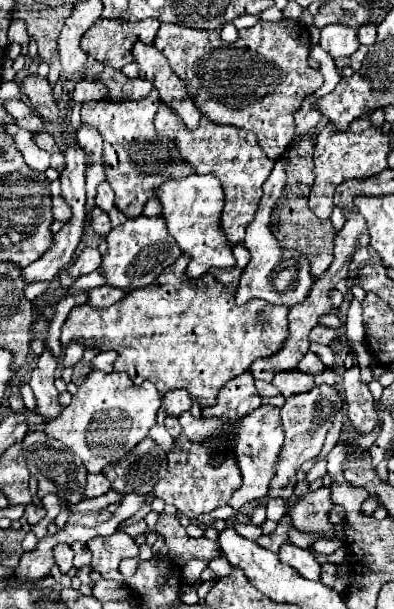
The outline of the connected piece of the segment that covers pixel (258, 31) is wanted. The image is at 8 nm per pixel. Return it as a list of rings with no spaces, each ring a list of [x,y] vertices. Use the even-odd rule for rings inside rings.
[[[287,18],[281,22],[259,20],[253,28],[239,30],[239,38],[233,44],[223,42],[219,30],[161,24],[153,44],[169,60],[205,118],[253,132],[271,160],[277,160],[291,144],[295,132],[293,112],[307,94],[323,84],[321,72],[307,64],[311,46],[307,26]]]

